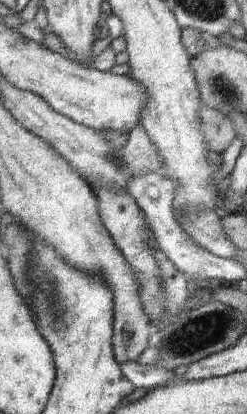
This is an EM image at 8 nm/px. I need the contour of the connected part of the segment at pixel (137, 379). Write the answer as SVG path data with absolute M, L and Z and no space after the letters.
M123 362L121 366L123 376L137 388L141 390L149 390L149 388L157 388L163 382L169 384L175 378L179 378L175 374L175 370L163 370L163 368L153 368L153 366L143 366L139 362Z

